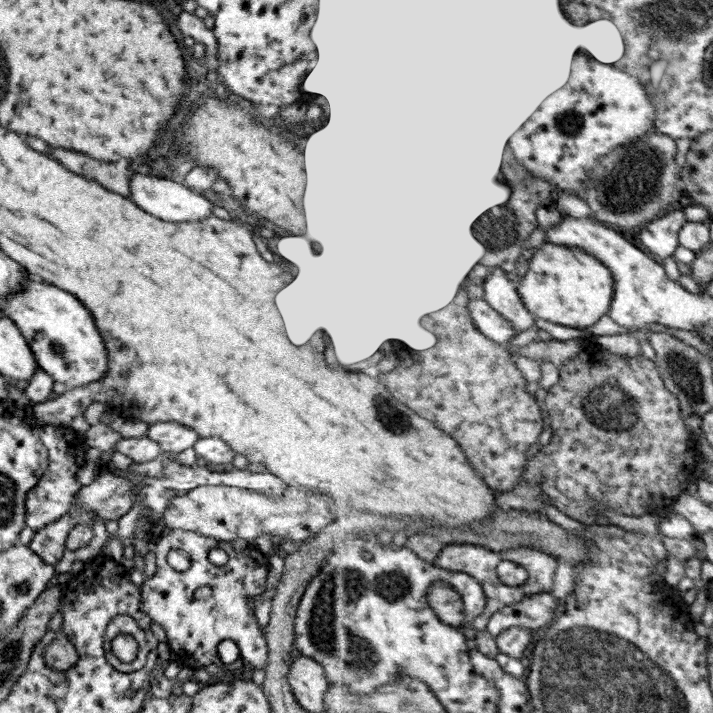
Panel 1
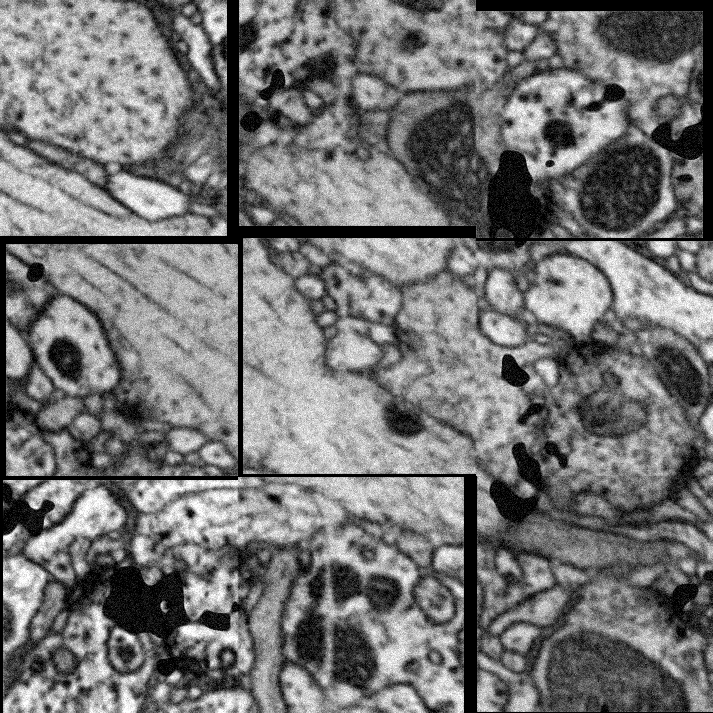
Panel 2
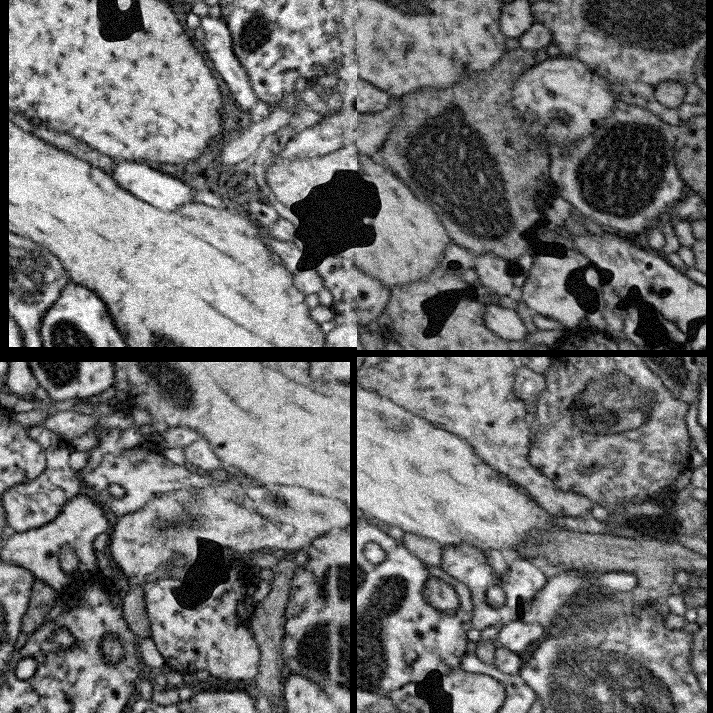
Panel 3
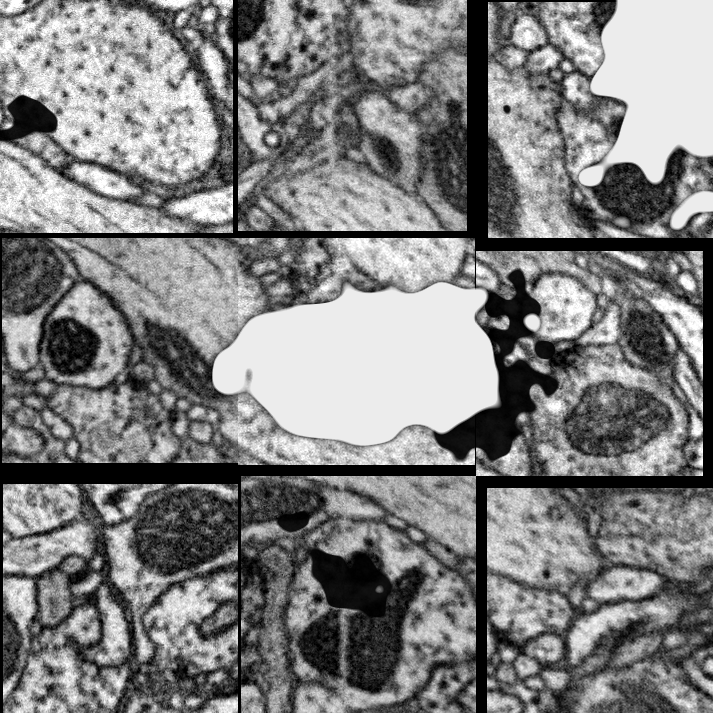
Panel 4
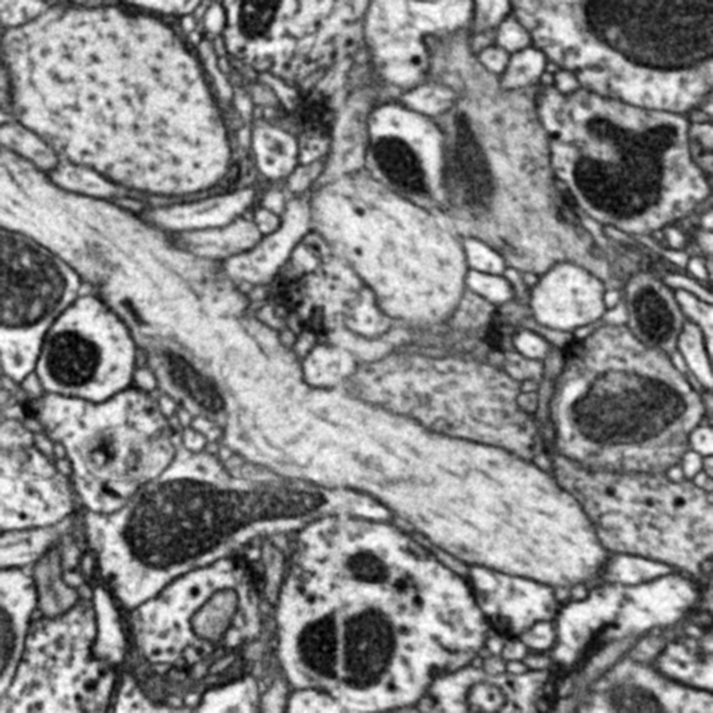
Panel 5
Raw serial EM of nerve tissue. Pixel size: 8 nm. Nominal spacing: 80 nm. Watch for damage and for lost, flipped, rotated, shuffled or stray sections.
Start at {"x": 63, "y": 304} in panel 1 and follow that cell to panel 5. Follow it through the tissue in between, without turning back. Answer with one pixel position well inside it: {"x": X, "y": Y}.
{"x": 88, "y": 355}

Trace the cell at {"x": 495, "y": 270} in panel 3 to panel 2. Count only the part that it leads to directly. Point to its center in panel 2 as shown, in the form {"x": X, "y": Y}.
{"x": 502, "y": 291}

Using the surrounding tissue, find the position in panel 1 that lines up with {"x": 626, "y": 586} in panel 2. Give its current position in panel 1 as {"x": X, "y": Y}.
{"x": 625, "y": 588}

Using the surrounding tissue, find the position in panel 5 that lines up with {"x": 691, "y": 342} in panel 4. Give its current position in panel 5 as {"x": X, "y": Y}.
{"x": 702, "y": 329}

